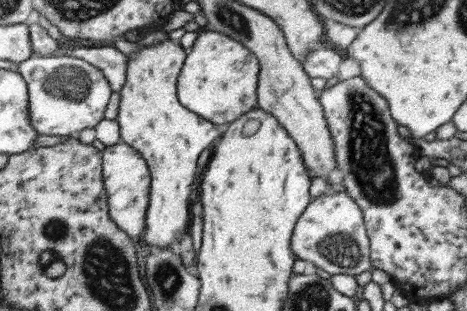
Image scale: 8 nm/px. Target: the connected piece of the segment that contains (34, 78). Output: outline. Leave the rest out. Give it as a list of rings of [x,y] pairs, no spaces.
[[[31,55],[17,62],[16,68],[26,83],[29,123],[39,135],[76,135],[81,129],[95,127],[103,119],[111,91],[99,68],[70,55]]]

